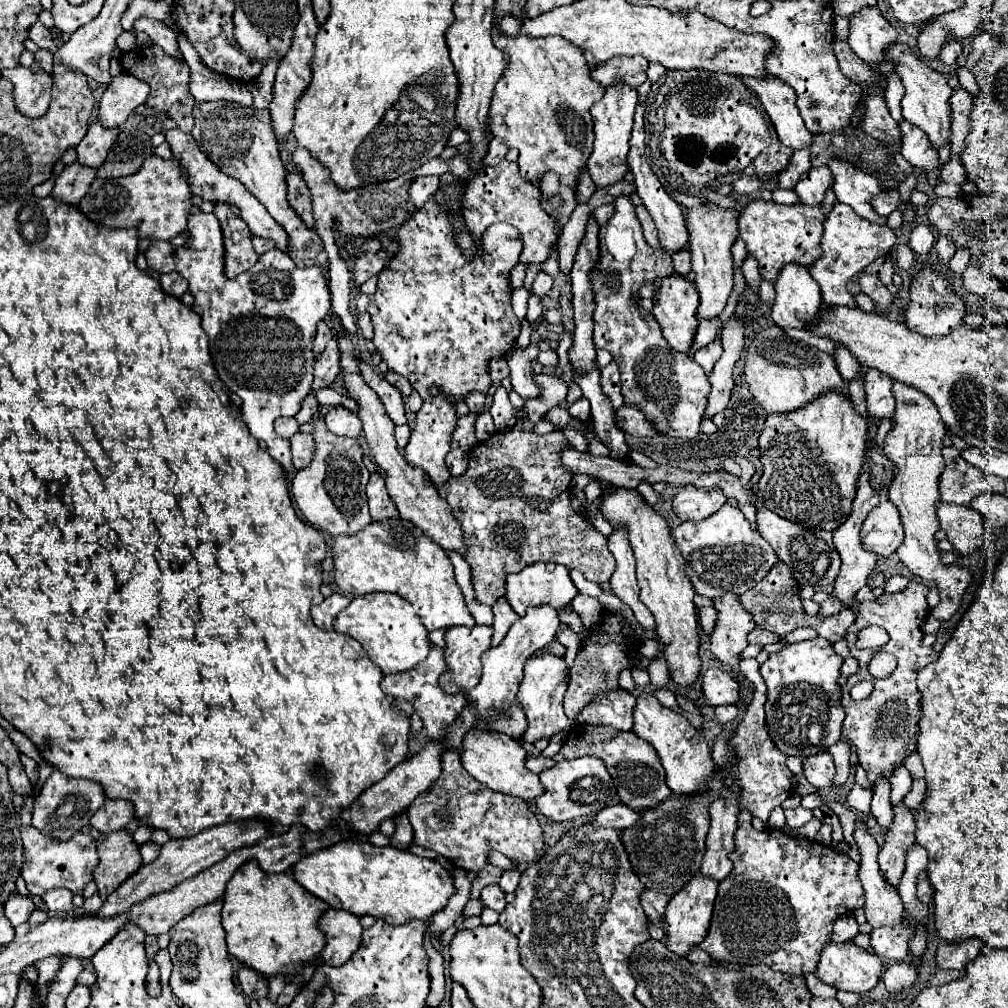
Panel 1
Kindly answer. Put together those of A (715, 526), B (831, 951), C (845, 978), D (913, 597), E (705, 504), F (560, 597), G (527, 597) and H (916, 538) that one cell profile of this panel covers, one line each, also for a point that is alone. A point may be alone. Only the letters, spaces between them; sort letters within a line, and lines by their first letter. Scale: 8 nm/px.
A
B C
D
E
F G
H

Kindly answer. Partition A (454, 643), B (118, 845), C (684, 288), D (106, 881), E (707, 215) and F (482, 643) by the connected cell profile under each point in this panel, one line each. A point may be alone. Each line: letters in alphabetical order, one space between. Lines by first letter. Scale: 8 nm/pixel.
A F
B D
C
E

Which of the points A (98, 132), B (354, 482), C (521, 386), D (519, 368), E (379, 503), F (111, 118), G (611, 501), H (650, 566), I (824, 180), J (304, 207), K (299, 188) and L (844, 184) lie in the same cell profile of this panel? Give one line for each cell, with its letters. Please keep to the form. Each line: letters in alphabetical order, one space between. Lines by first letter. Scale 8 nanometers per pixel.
A
B
C D
E
F
G H
I
J K
L

